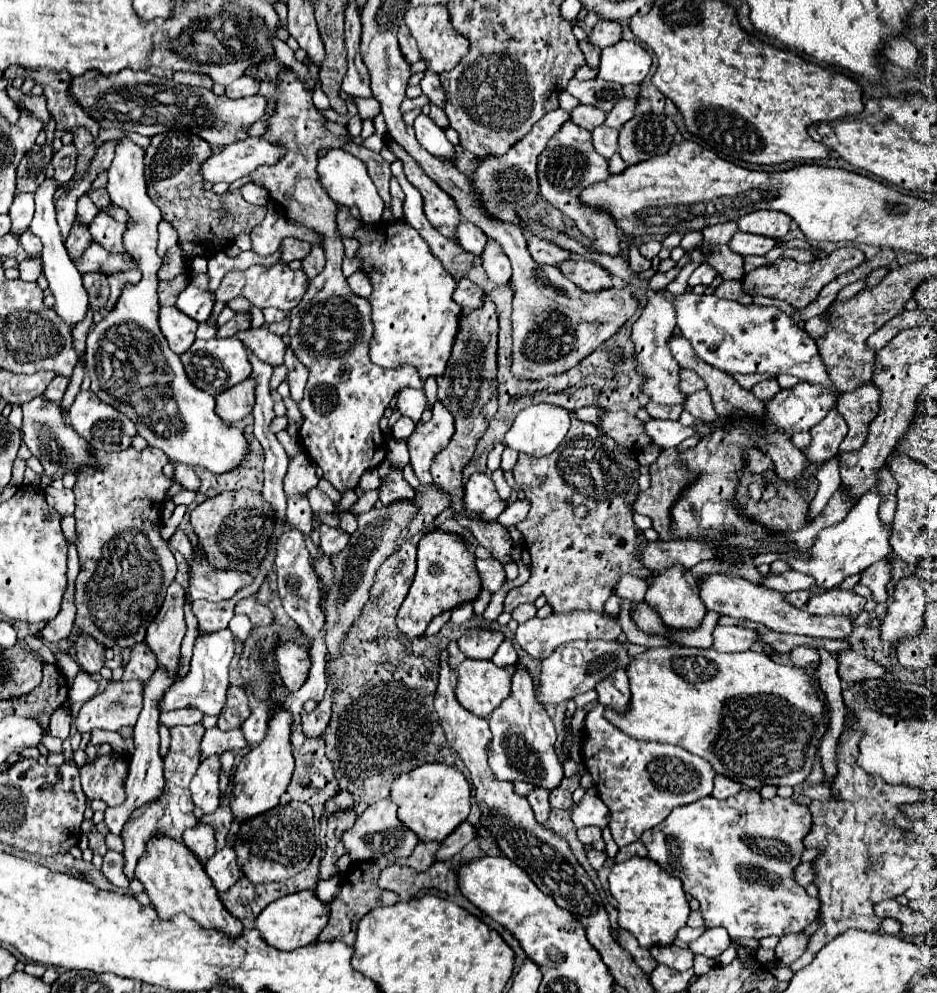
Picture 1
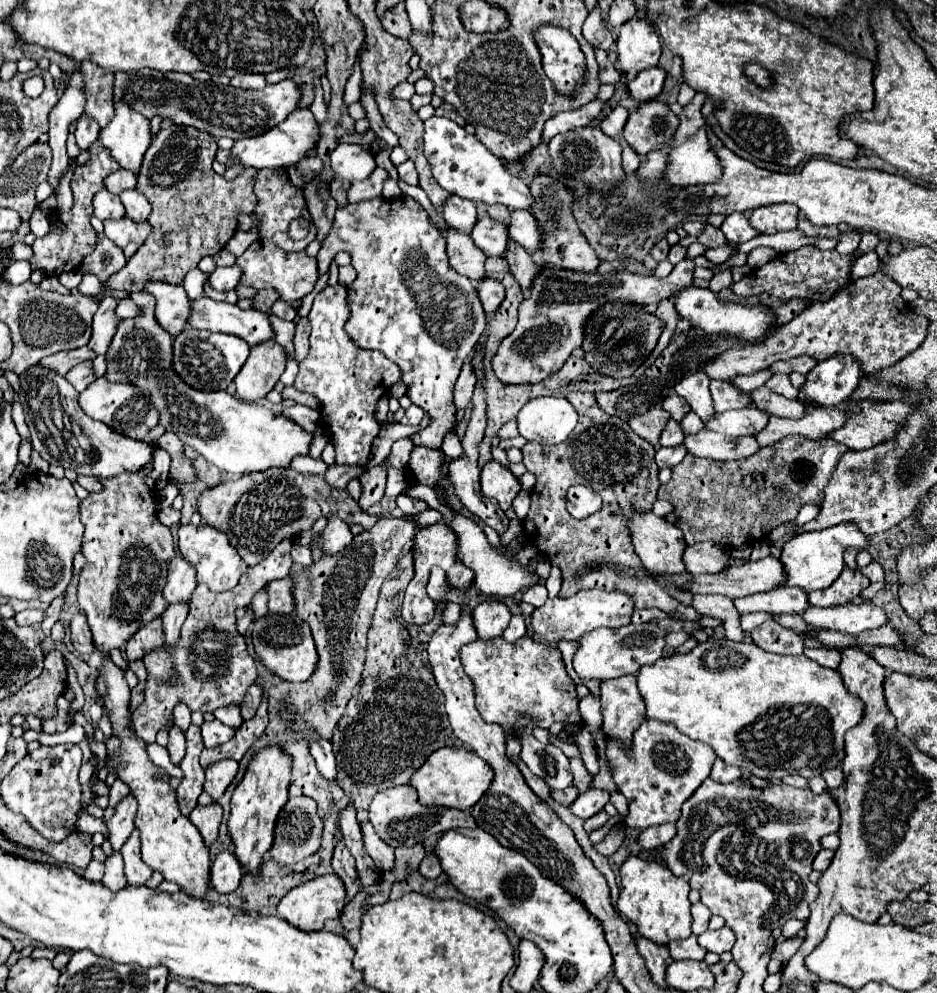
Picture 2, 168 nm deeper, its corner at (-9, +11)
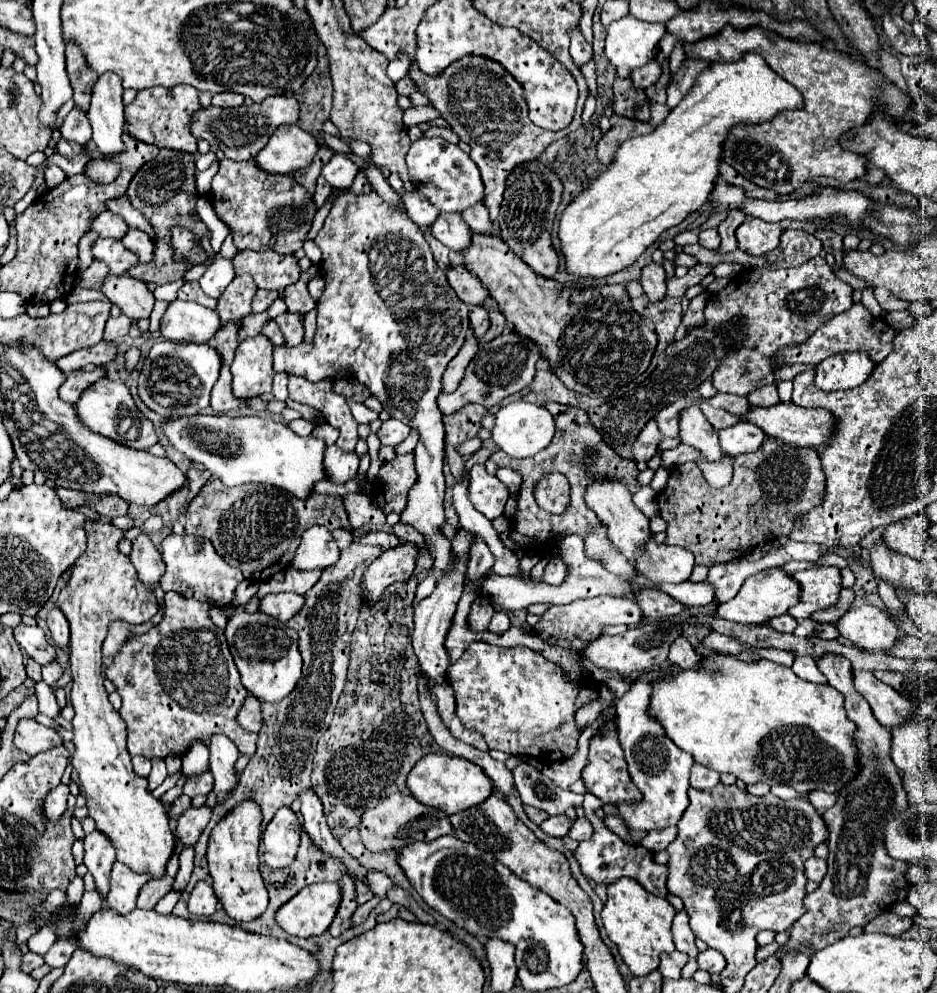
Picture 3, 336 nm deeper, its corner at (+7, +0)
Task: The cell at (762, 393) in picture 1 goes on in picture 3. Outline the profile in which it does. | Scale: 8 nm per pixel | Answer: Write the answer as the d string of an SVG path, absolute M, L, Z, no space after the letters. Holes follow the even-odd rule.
M762 386L754 392L750 392L746 398L752 406L774 406L776 402L780 402L776 386Z

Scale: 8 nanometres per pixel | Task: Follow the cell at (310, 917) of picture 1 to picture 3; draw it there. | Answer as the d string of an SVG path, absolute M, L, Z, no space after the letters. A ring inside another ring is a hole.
M312 884L300 890L290 902L286 902L278 910L276 922L290 936L320 936L332 924L338 906L340 884Z

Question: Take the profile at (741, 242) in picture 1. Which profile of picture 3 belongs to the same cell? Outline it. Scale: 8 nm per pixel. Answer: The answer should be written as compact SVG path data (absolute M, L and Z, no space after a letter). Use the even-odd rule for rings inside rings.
M702 230L698 234L698 242L704 246L704 248L710 248L710 250L716 250L720 246L720 236L716 230Z

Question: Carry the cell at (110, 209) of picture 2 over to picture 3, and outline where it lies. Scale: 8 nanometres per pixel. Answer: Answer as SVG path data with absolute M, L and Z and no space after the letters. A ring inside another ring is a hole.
M102 212L100 216L96 216L92 220L92 230L96 230L102 238L124 238L124 234L128 232L128 224L124 222L122 216L116 216L114 212Z

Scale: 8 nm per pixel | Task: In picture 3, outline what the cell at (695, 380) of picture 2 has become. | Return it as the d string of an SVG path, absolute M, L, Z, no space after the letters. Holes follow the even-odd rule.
M698 406L686 408L680 414L680 442L696 448L708 462L720 462L728 454L720 448L716 428L708 424Z

